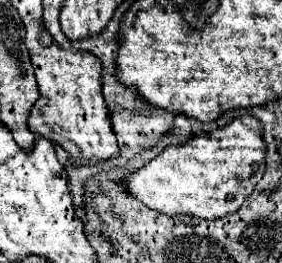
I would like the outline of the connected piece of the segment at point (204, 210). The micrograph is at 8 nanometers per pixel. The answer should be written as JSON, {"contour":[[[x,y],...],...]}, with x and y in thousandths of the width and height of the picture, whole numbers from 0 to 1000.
{"contour":[[[851,437],[851,445],[830,445],[787,490],[688,513],[681,544],[596,551],[560,597],[511,620],[489,650],[454,658],[426,688],[426,703],[447,719],[447,734],[461,749],[504,764],[532,795],[553,795],[582,817],[674,810],[674,817],[702,817],[716,833],[773,833],[773,825],[844,802],[851,779],[865,772],[865,757],[894,734],[901,703],[922,688],[922,673],[936,658],[936,597],[943,597],[943,559],[929,536],[929,483],[922,483],[915,452],[901,452],[887,437]]]}

